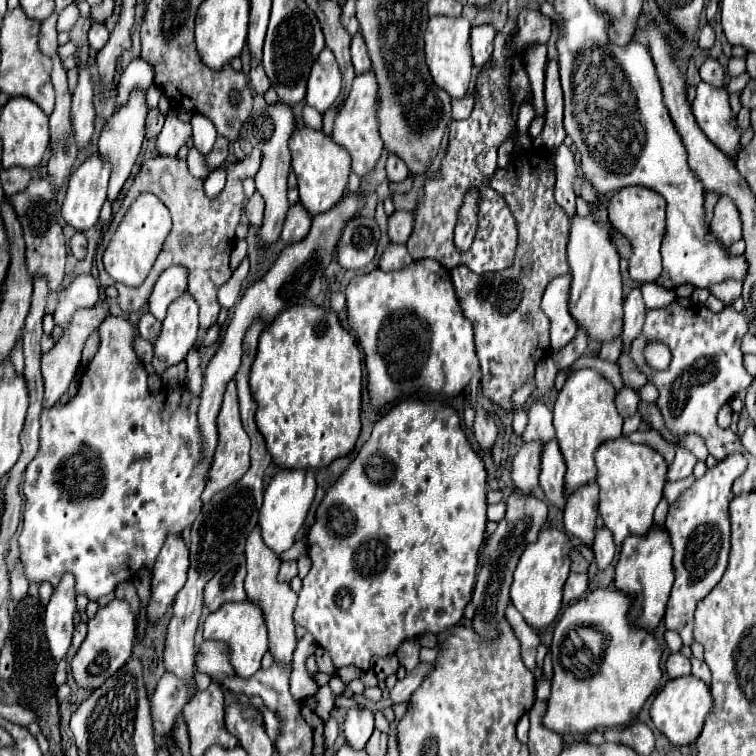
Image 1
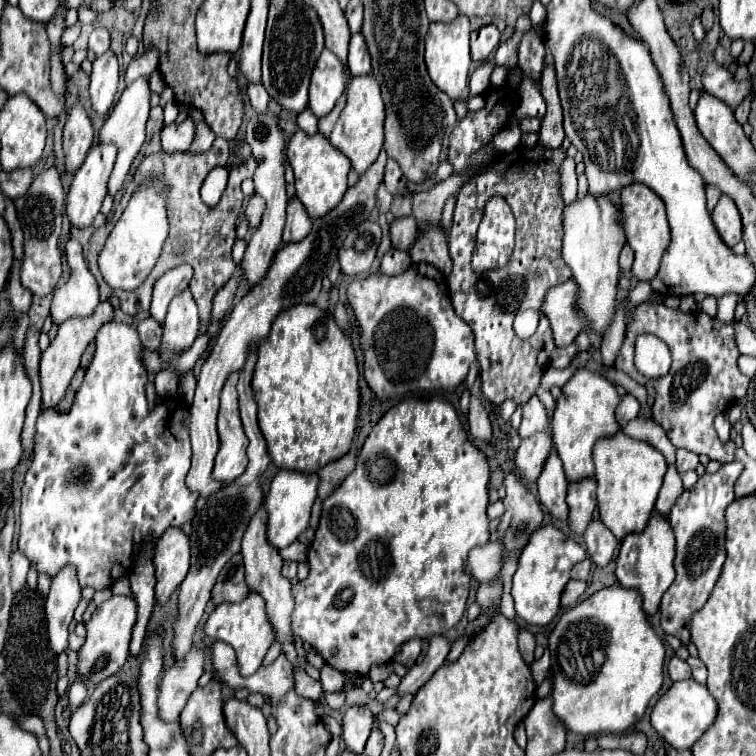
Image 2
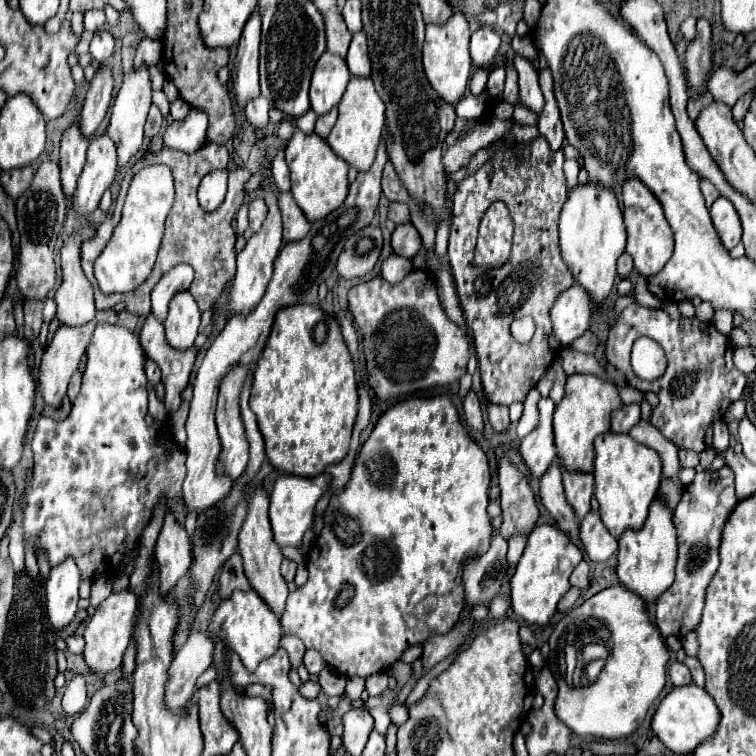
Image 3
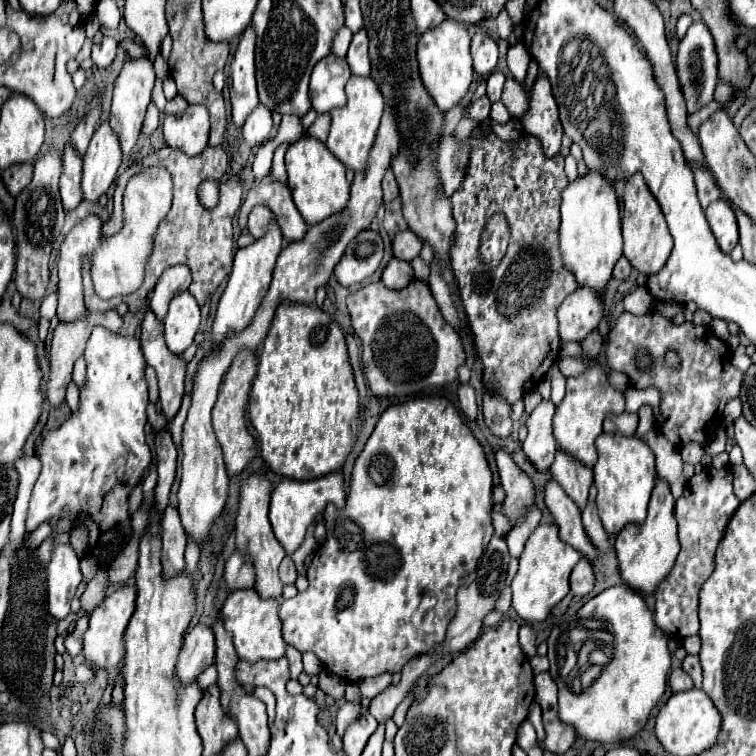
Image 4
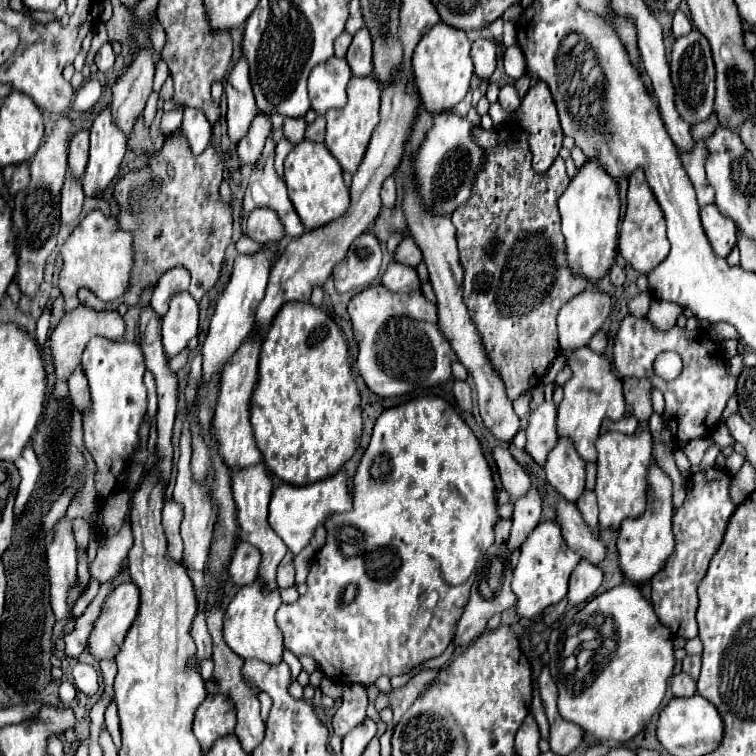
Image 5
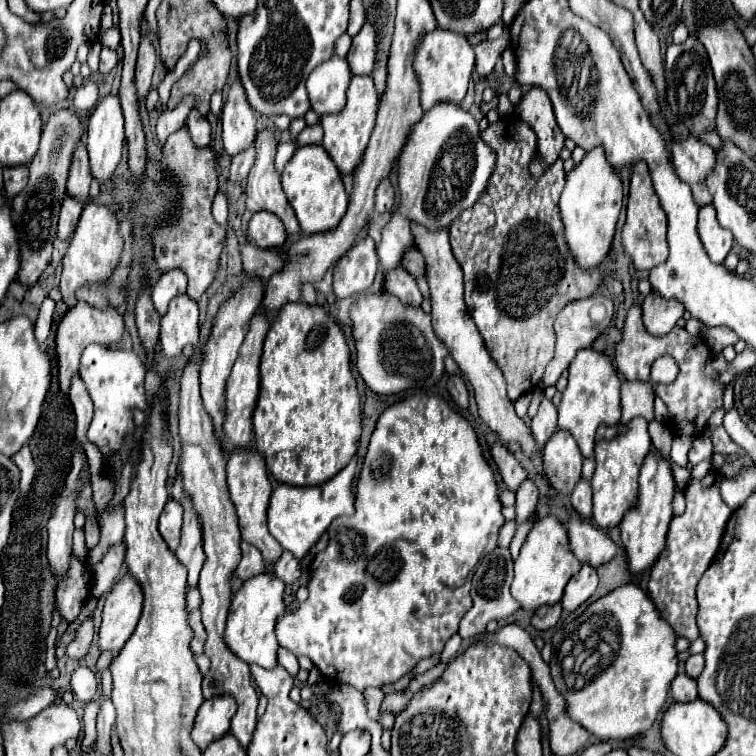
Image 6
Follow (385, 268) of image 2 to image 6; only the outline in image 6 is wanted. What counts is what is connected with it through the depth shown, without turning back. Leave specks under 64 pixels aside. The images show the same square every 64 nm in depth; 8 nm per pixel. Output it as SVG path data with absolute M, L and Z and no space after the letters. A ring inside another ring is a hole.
M402 266L396 268L396 272L388 274L388 280L384 280L384 286L392 296L396 296L406 306L418 308L422 304L422 294L418 292L416 280L412 280L412 276L408 276L408 272Z

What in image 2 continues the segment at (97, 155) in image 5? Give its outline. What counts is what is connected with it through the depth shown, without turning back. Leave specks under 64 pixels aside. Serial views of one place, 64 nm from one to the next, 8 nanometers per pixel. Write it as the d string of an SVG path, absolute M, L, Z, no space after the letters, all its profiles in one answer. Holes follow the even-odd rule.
M94 144L76 176L66 198L66 214L76 226L90 226L100 212L106 196L106 184L116 162L114 144Z

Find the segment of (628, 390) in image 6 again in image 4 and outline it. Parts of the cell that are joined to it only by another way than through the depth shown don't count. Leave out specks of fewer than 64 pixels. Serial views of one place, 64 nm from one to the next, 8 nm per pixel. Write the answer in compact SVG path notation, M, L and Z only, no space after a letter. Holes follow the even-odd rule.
M648 404L640 406L638 418L640 418L640 424L636 428L636 436L642 436L642 434L646 434L646 432L650 432L654 428L654 416L652 416L652 408Z

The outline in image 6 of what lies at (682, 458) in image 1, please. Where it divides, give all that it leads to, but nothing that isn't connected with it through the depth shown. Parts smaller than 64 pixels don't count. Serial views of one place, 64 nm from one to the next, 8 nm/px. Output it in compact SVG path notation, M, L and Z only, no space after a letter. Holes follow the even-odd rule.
M698 436L698 438L694 440L694 444L692 444L692 450L688 452L688 460L690 460L692 466L696 466L698 462L708 460L712 454L714 454L714 450L712 450L710 438L700 438L700 436Z

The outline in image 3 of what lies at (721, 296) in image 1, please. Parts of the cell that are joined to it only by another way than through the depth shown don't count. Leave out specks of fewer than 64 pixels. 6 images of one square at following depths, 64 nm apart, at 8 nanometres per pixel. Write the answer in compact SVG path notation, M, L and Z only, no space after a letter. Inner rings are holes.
M716 312L712 324L714 324L714 328L718 328L722 334L730 336L730 332L732 332L732 314L730 314L730 312Z

